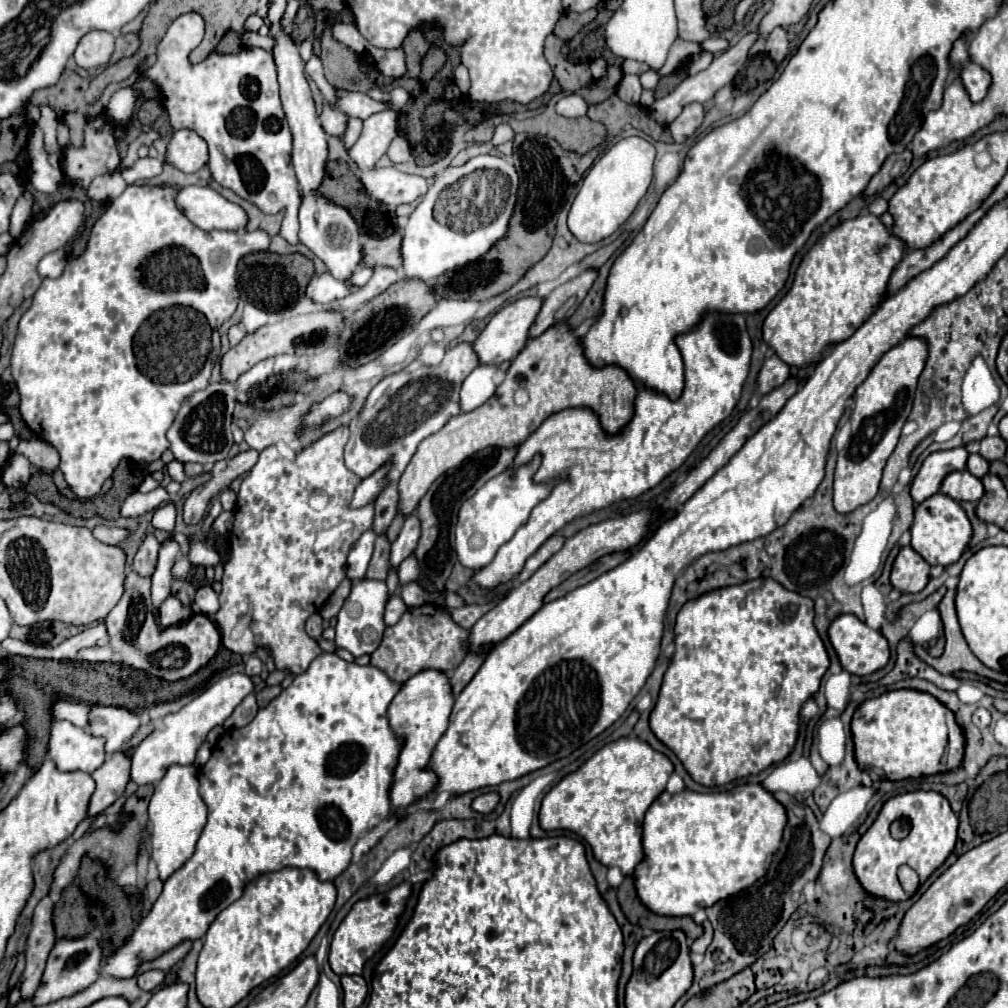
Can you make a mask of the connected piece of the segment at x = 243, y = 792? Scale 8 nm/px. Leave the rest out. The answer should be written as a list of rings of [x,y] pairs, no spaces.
[[[322,654],[318,658],[312,660],[310,668],[296,676],[292,680],[292,684],[288,688],[284,688],[280,692],[278,698],[274,698],[266,708],[258,710],[256,718],[244,726],[244,728],[236,728],[236,730],[228,730],[218,744],[214,746],[214,752],[210,756],[210,760],[206,762],[206,766],[202,766],[202,778],[206,782],[200,782],[200,796],[208,806],[208,822],[196,842],[196,850],[194,854],[186,860],[186,864],[176,870],[166,882],[164,882],[164,890],[158,896],[158,900],[154,902],[152,910],[148,912],[148,916],[138,924],[138,928],[134,930],[134,934],[128,938],[128,942],[104,962],[104,968],[110,976],[114,978],[132,978],[142,962],[150,962],[158,956],[162,956],[164,952],[172,950],[174,946],[178,946],[182,940],[196,940],[202,938],[206,934],[206,928],[214,922],[214,918],[226,908],[230,906],[234,900],[238,900],[246,888],[246,884],[254,882],[258,876],[274,872],[274,870],[282,870],[282,868],[310,868],[318,874],[320,880],[334,880],[338,874],[342,874],[350,862],[352,862],[352,848],[354,844],[362,838],[364,832],[372,830],[382,818],[388,818],[392,812],[392,804],[390,804],[390,788],[392,788],[392,780],[394,780],[394,768],[398,764],[398,756],[400,750],[404,746],[404,736],[398,736],[390,724],[388,724],[388,706],[394,700],[394,696],[400,692],[402,684],[390,680],[380,668],[374,666],[358,666],[358,664],[348,664],[344,662],[340,656],[336,654]]]

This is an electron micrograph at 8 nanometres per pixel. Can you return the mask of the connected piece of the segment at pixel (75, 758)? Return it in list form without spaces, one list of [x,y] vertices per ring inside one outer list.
[[[66,720],[52,722],[50,756],[62,772],[94,772],[104,764],[104,740]]]

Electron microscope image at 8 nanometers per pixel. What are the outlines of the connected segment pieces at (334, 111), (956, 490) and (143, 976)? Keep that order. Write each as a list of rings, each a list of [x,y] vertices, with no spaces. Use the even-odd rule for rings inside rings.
[[[326,104],[324,110],[322,110],[322,114],[320,114],[322,128],[330,136],[342,136],[344,130],[346,130],[346,120],[348,120],[348,116],[342,114],[338,108],[334,108],[330,104]]]
[[[968,470],[950,472],[940,488],[942,494],[958,500],[958,502],[978,502],[982,498],[982,480],[972,476]]]
[[[148,970],[148,972],[140,972],[136,978],[138,978],[138,986],[140,986],[142,990],[152,992],[156,986],[160,986],[160,984],[162,984],[164,974],[162,974],[162,972],[158,972],[158,970]]]

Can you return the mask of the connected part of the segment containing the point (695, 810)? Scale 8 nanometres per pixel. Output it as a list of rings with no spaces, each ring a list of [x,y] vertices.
[[[746,784],[746,786],[738,786],[730,792],[708,792],[708,794],[700,794],[700,792],[692,792],[692,790],[684,790],[676,796],[668,796],[668,792],[664,792],[646,812],[644,818],[644,834],[642,834],[642,846],[644,846],[644,860],[636,866],[636,892],[642,900],[642,904],[652,910],[654,914],[662,914],[662,916],[692,916],[696,910],[700,908],[710,908],[714,906],[718,900],[724,900],[726,896],[734,896],[746,888],[750,888],[750,884],[754,884],[756,880],[760,880],[762,876],[766,876],[766,868],[770,868],[770,860],[774,860],[774,852],[778,852],[778,844],[782,842],[782,828],[786,828],[786,808],[772,796],[772,792],[768,792],[762,784]]]

